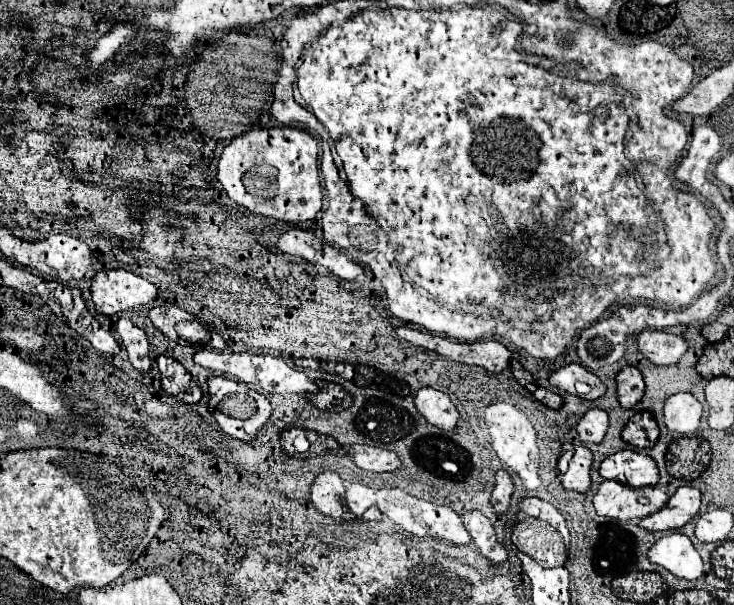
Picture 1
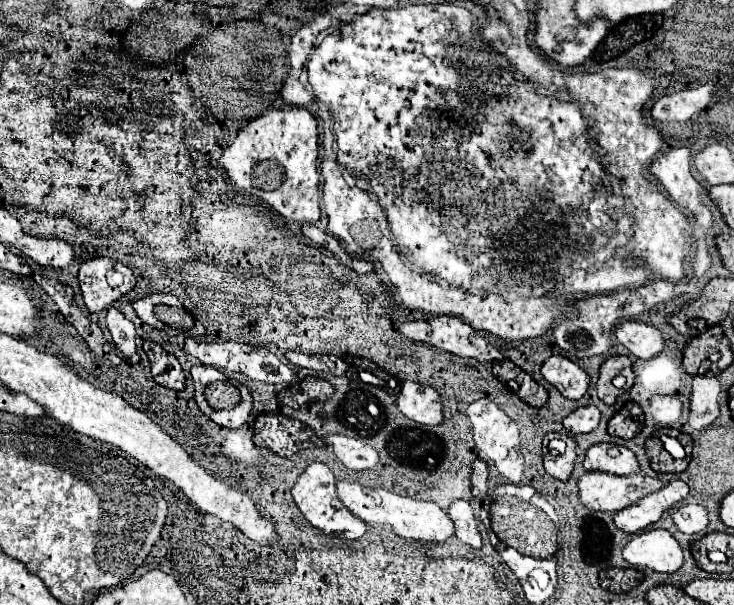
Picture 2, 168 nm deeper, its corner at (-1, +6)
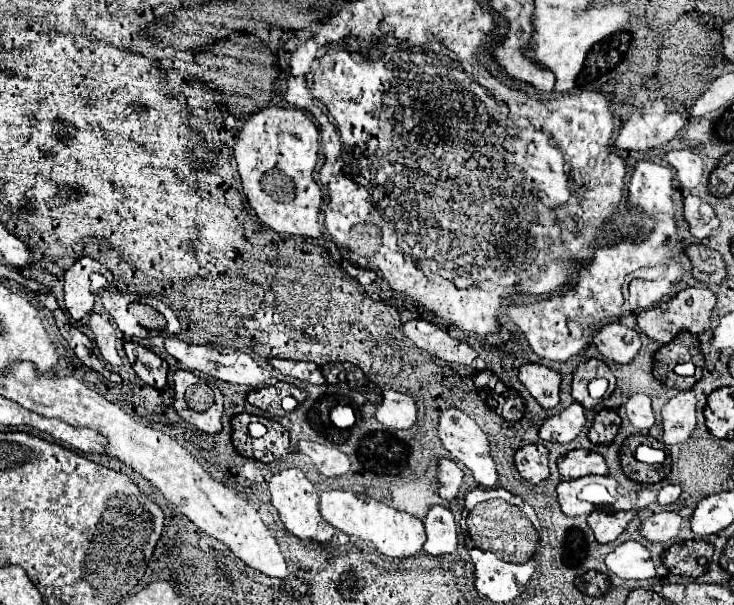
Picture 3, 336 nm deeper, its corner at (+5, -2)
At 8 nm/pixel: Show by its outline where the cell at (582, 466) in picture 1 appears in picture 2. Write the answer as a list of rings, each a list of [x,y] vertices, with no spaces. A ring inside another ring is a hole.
[[[550,433],[550,435],[546,435],[542,442],[542,459],[544,459],[544,469],[552,475],[552,477],[556,477],[556,479],[560,479],[560,481],[568,481],[570,479],[570,475],[574,473],[574,463],[576,463],[576,439],[572,439],[568,435],[561,435],[558,433]],[[554,438],[558,438],[566,443],[566,449],[560,453],[556,449],[550,449],[548,447],[549,441]]]

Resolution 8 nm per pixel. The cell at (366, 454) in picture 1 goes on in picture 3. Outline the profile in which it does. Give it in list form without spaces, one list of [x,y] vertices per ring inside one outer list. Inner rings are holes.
[[[298,441],[296,449],[304,455],[308,455],[324,477],[338,477],[338,475],[344,475],[346,471],[350,471],[348,457],[342,451],[338,451],[336,447],[326,447],[326,445],[312,443],[312,441]]]

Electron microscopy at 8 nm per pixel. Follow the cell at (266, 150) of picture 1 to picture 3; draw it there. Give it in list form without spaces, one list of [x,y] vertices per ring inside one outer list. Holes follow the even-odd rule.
[[[280,107],[256,111],[244,123],[233,151],[244,193],[246,197],[250,195],[250,205],[262,223],[284,235],[322,237],[318,213],[324,199],[312,177],[318,163],[320,139],[316,125],[304,111]]]

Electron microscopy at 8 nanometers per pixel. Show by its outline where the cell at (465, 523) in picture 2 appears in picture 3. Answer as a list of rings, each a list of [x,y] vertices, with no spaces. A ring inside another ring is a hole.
[[[442,505],[430,507],[430,511],[424,517],[424,529],[426,529],[426,543],[424,553],[428,555],[446,555],[454,553],[458,547],[458,529],[456,521],[450,509]]]

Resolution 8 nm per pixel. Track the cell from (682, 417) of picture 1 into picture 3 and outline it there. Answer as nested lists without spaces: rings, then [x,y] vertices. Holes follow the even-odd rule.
[[[634,393],[626,403],[626,415],[636,429],[650,429],[654,425],[654,411],[650,397],[644,393]]]

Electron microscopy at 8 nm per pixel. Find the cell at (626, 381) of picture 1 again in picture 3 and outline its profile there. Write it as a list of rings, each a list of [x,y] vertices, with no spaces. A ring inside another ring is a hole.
[[[598,359],[582,361],[572,373],[572,397],[586,409],[594,409],[594,405],[598,403],[598,399],[592,399],[588,395],[588,383],[596,377],[604,377],[608,379],[608,385],[616,385],[616,377],[608,369],[608,365]]]

